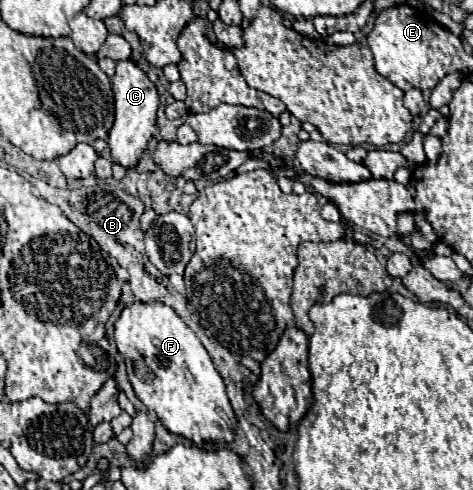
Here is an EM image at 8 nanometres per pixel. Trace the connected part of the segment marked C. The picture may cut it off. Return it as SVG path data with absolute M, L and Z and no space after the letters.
M130 59L116 63L116 73L112 77L112 91L114 91L114 127L108 137L108 145L112 151L112 159L124 167L134 167L142 157L148 141L154 137L156 129L156 111L160 105L156 85L148 79L148 75Z

